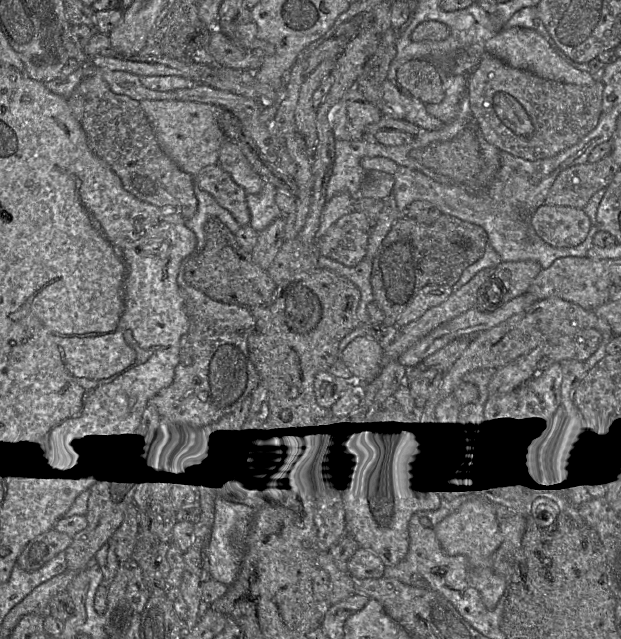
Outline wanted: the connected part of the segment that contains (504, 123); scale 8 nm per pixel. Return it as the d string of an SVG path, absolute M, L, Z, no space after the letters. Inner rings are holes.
M485 53L468 76L467 107L471 122L475 124L484 141L496 147L500 153L538 161L551 158L572 147L597 126L603 114L604 88L605 84L600 80L589 86L580 86L544 79L531 72L513 68L499 58Z

